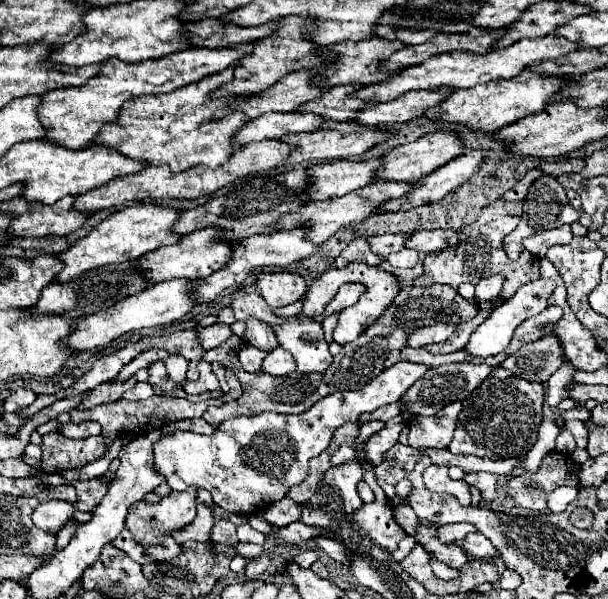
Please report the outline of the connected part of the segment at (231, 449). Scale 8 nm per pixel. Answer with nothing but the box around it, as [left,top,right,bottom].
[153,363,425,513]

